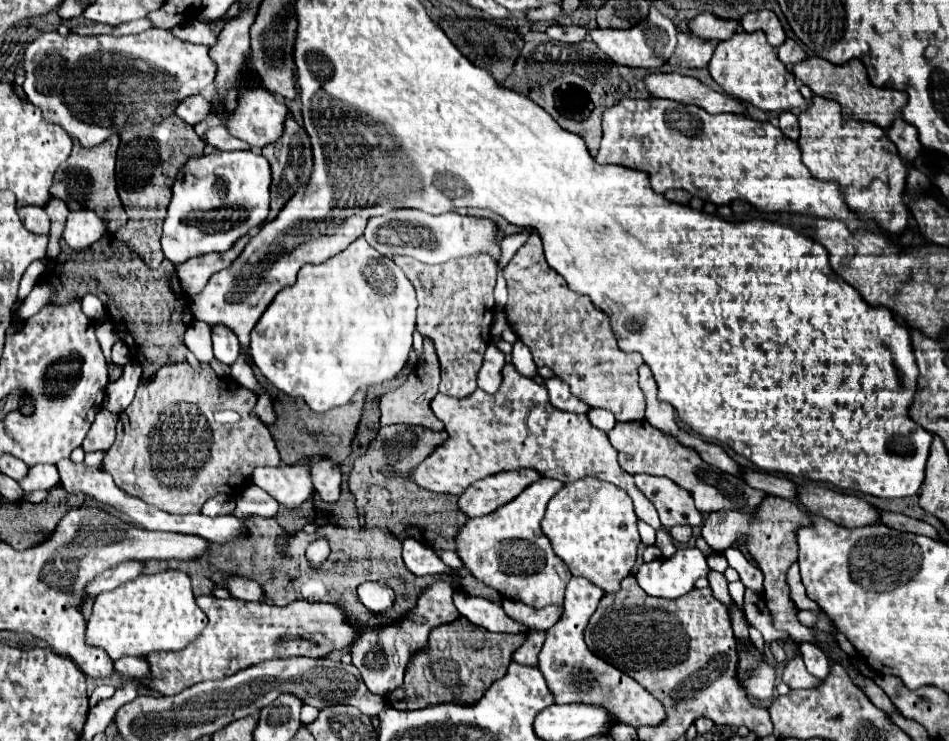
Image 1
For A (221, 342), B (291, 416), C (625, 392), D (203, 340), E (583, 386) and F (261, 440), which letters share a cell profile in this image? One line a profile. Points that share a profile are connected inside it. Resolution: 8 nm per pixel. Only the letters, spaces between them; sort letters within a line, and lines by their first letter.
A
B
C E
D
F

